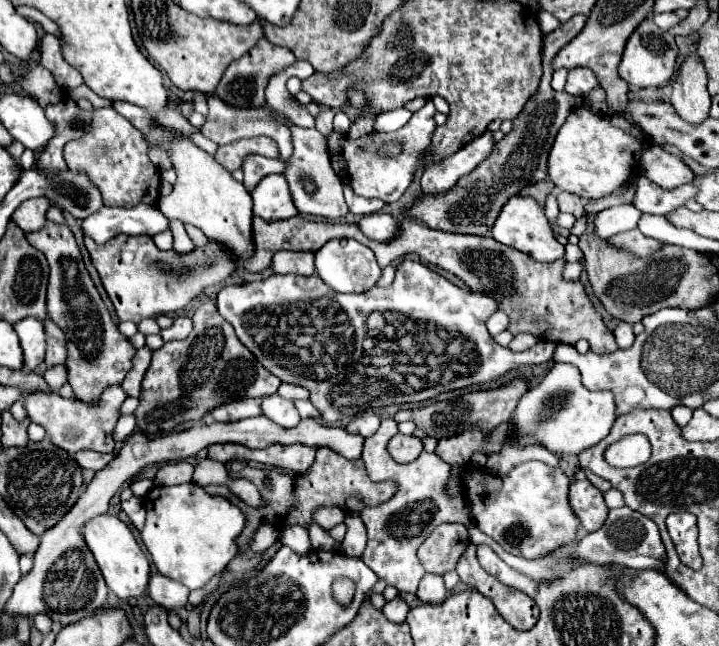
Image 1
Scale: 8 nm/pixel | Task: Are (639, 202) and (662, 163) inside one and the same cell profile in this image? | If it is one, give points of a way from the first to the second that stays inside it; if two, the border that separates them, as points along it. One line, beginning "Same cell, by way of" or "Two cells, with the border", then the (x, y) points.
Two cells, with the border (640, 173), (643, 173), (652, 183), (659, 185), (659, 188), (666, 191), (696, 182)

